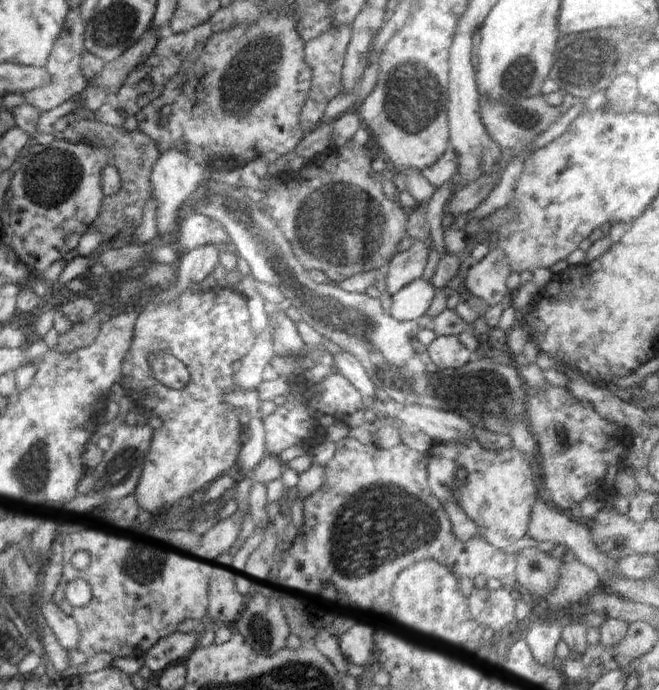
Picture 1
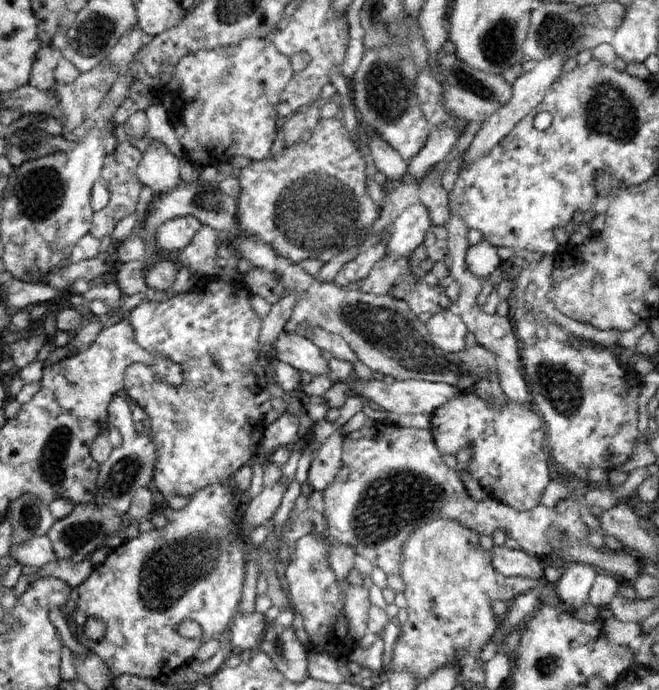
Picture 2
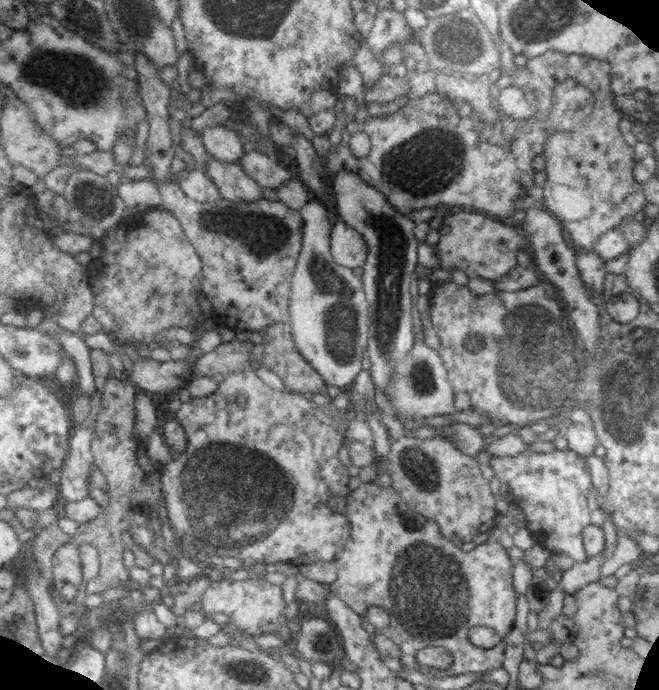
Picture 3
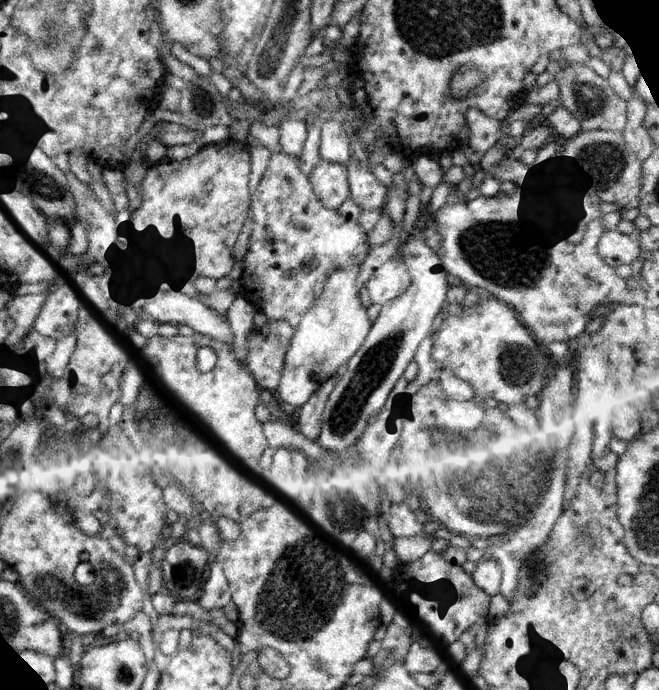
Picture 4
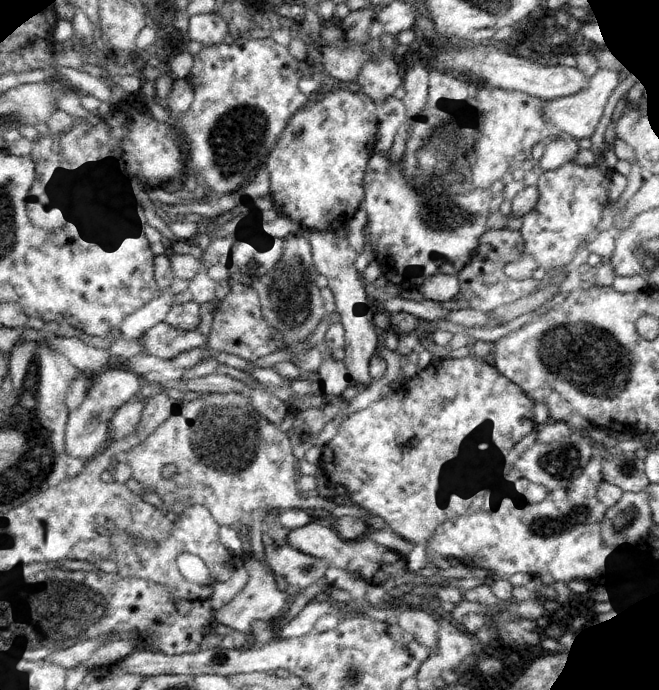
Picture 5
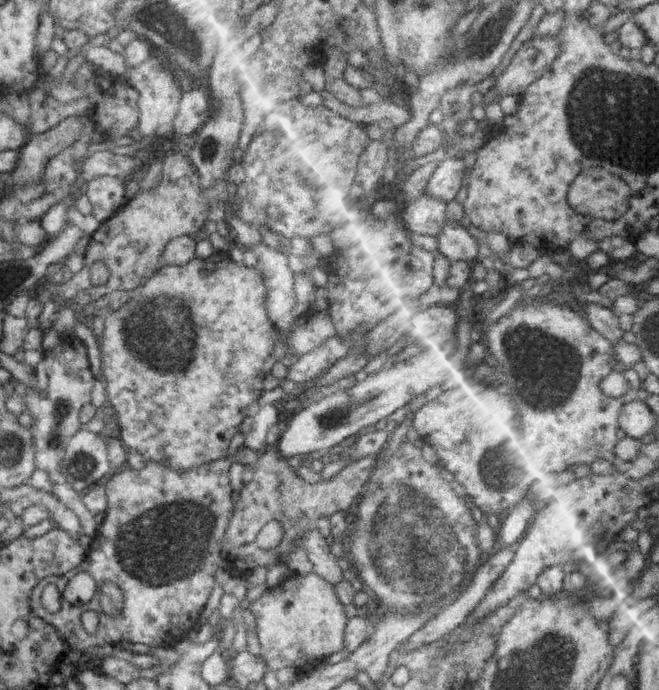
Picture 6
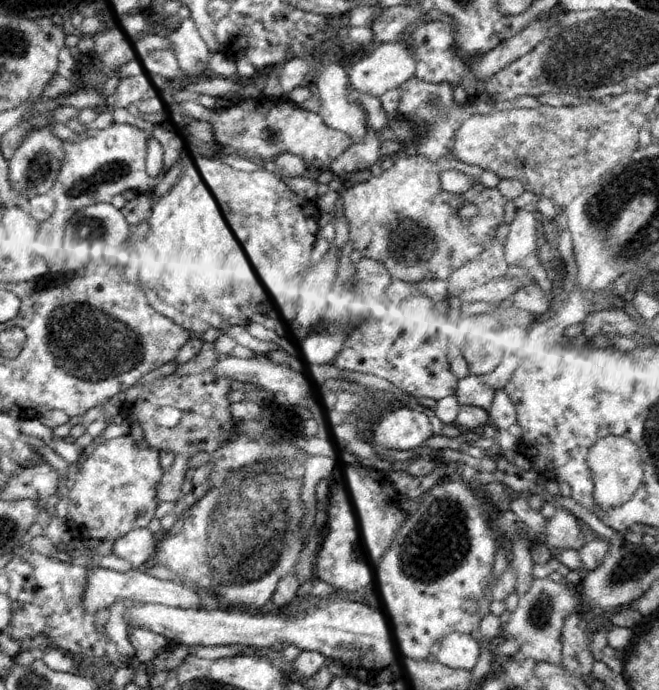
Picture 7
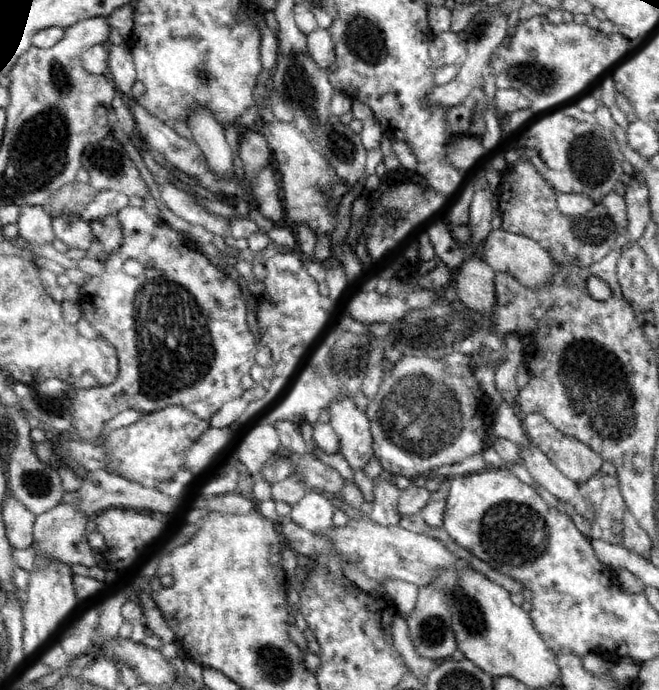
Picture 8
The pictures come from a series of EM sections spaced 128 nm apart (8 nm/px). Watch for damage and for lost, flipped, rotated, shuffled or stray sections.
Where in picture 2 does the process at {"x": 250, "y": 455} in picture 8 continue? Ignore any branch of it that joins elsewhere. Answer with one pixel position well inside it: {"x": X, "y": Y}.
{"x": 446, "y": 330}

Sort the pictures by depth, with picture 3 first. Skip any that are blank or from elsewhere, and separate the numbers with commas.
3, 4, 6, 7, 5, 2, 1, 8

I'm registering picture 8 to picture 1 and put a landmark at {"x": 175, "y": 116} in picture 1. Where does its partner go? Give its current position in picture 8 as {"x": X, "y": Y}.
{"x": 598, "y": 302}

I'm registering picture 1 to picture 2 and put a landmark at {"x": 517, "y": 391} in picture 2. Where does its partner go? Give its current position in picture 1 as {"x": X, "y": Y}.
{"x": 510, "y": 416}

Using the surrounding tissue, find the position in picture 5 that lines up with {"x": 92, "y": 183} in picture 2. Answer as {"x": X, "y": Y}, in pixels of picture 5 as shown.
{"x": 315, "y": 632}

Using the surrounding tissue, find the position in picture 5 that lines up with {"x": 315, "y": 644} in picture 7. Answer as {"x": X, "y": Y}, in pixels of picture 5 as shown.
{"x": 382, "y": 44}

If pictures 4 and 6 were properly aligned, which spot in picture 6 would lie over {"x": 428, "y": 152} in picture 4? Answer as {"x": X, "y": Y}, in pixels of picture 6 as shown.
{"x": 525, "y": 230}

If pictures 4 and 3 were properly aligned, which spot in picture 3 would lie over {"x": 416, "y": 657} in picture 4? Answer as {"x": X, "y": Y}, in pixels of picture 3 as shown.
{"x": 562, "y": 586}

